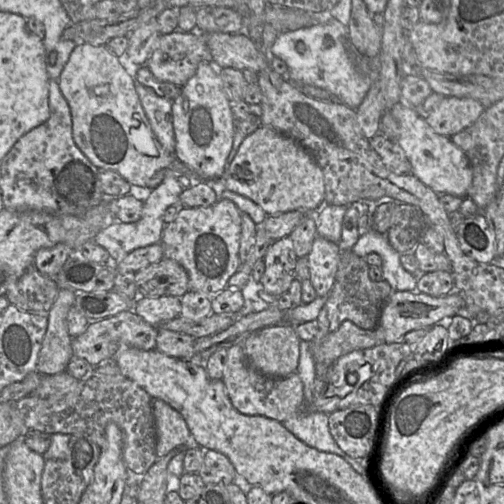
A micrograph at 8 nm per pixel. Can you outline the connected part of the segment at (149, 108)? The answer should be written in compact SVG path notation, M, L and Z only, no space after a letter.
M136 75L131 77L155 138L166 152L174 154L176 146L172 118L174 100L158 96L151 88L142 85Z

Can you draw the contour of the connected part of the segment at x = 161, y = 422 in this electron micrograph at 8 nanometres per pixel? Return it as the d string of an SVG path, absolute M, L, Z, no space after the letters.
M153 399L152 411L157 431L157 458L186 443L196 443L183 416L169 404Z

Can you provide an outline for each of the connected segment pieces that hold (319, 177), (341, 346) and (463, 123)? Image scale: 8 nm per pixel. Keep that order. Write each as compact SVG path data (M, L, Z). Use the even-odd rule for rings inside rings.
M262 126L250 135L247 135L240 144L238 151L230 165L225 169L223 175L216 181L216 184L210 182L211 185L222 185L226 190L230 190L239 195L245 196L258 206L260 206L268 216L275 216L283 213L299 211L299 212L316 212L325 204L325 183L322 169L319 167L314 157L299 143L290 137L280 133L272 127Z
M344 321L339 328L318 341L308 342L314 361L332 365L340 357L353 351L386 344L379 329L364 330L350 321Z
M445 97L423 117L434 132L452 138L474 124L485 109L479 101L471 98Z

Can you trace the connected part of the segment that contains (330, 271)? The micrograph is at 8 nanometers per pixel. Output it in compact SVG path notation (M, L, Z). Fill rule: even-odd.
M316 236L307 259L310 271L309 281L318 297L327 296L333 288L340 254L339 243L333 243Z

